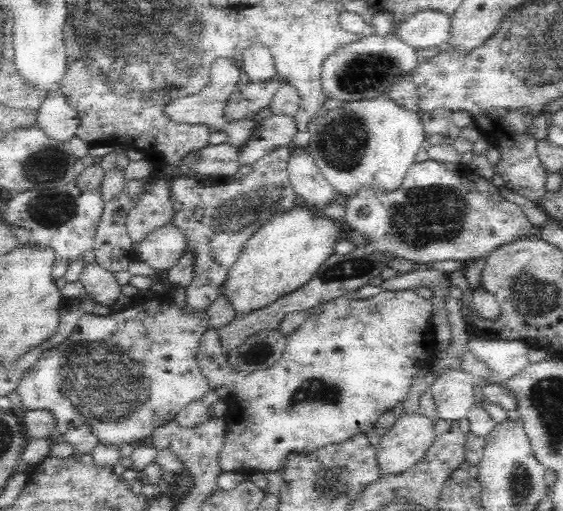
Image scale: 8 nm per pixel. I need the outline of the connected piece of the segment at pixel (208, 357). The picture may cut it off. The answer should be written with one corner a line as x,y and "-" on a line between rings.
383,290
375,296
369,298
355,298
352,295
346,297
338,297
331,302
316,306
306,312
306,318
299,328
296,328
288,337
285,338
286,346
280,361
267,370
254,372
254,374
244,374
240,370
230,370
227,358
222,357
220,347
218,347
218,337
216,330
212,327
200,336
198,342
198,352
194,356
196,367
200,369
200,373
204,376
208,384
215,387
234,386
234,393
230,393
225,399
227,404
227,413
224,415
228,421
228,441
225,450
219,457
220,467
224,472
233,471
240,472
244,468
248,470
258,470
259,472
278,471
282,468
286,458
289,458
291,453
303,454
312,451
315,448
332,443
342,443
346,440
355,438
358,434
366,434
375,428
378,419
382,414
394,410
396,406
400,406
405,402
408,395
412,393
414,386
417,384
419,375
423,373
431,373
432,366
438,358
437,348
432,343
430,318
432,317
432,302
431,299
424,299
414,293
414,290
399,290
388,291

